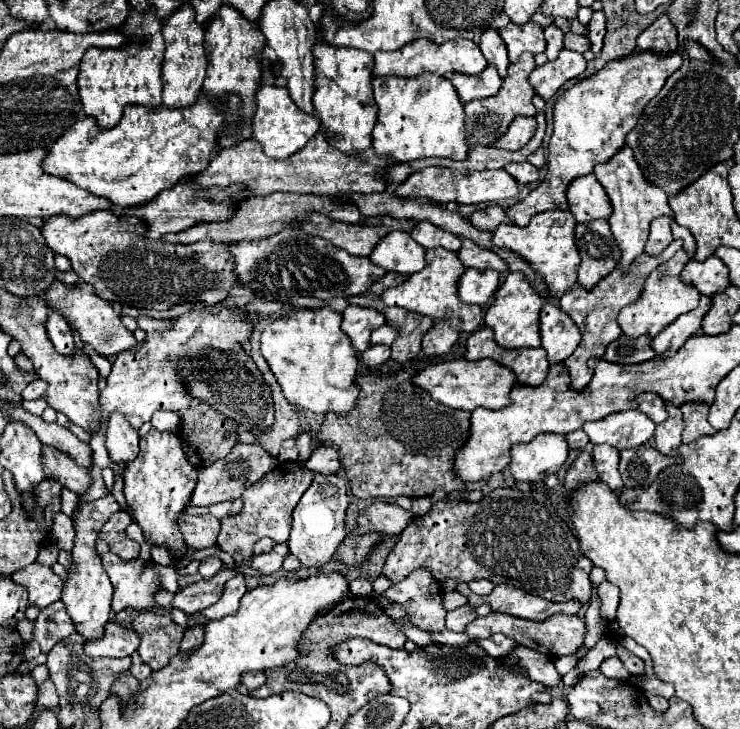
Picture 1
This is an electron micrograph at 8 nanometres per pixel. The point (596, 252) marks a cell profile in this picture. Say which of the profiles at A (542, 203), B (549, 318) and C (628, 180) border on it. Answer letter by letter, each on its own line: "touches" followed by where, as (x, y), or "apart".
A: apart
B: apart
C: touches (614, 241)

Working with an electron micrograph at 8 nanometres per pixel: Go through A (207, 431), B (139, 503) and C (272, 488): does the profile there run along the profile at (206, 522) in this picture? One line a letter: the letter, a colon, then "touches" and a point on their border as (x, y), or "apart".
A: apart
B: touches (180, 531)
C: touches (218, 532)

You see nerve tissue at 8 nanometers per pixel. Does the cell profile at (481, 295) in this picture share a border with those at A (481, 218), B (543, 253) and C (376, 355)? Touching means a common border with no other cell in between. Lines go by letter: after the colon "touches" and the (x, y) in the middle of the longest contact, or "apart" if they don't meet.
A: apart
B: apart
C: apart

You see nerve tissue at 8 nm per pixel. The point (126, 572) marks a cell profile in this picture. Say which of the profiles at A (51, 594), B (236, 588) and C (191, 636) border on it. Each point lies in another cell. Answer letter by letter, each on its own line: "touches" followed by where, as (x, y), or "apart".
A: apart
B: apart
C: apart

